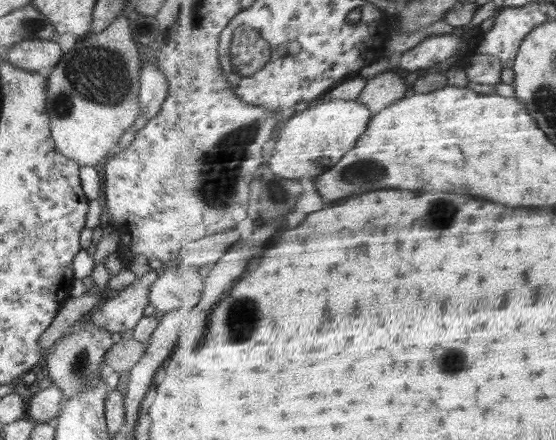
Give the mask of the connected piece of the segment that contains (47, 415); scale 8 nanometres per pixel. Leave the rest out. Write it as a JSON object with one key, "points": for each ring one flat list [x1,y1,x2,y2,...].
{"points":[[54,384,47,388,37,388,26,410,27,417,35,423,52,423,63,408,61,390]]}

